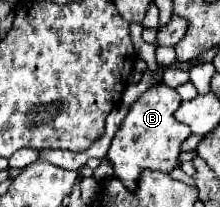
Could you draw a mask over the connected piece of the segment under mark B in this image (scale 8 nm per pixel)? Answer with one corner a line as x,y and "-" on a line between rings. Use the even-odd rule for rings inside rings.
165,84
151,86
131,108
125,116
123,124
119,126
111,148
107,152
109,160
115,166
115,176
125,182
125,186
133,188
137,184
137,178
143,168
153,168
161,172
171,172
175,166
179,166
179,146
181,142
191,134
189,126
183,126
173,118
173,112
181,104
181,98
175,88
169,88

